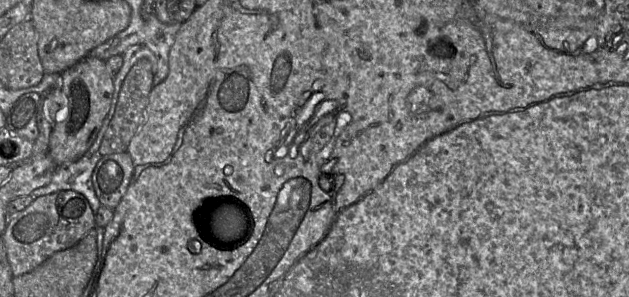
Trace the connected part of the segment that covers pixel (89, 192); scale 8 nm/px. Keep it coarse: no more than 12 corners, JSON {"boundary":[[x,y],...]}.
{"boundary":[[98,135],[78,160],[57,166],[33,198],[62,190],[83,194],[96,212],[102,205],[92,173],[102,155]]}

